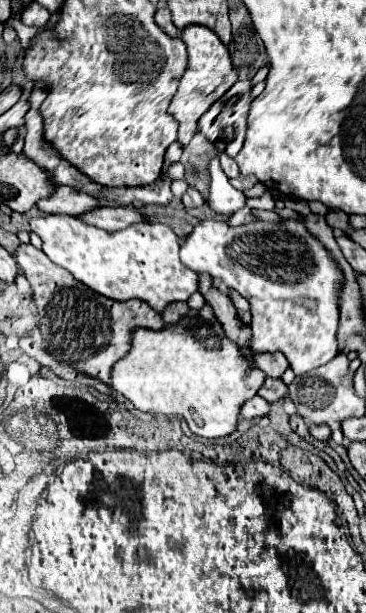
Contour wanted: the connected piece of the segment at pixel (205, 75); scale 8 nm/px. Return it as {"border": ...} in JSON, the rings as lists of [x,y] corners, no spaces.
{"border":[[[190,25],[182,31],[182,39],[188,47],[188,69],[180,79],[180,87],[168,107],[168,113],[174,115],[180,125],[178,143],[186,147],[198,131],[198,119],[202,113],[206,113],[206,109],[210,109],[210,105],[214,105],[214,101],[218,101],[238,81],[238,71],[232,65],[228,47],[210,29],[202,25]]]}

